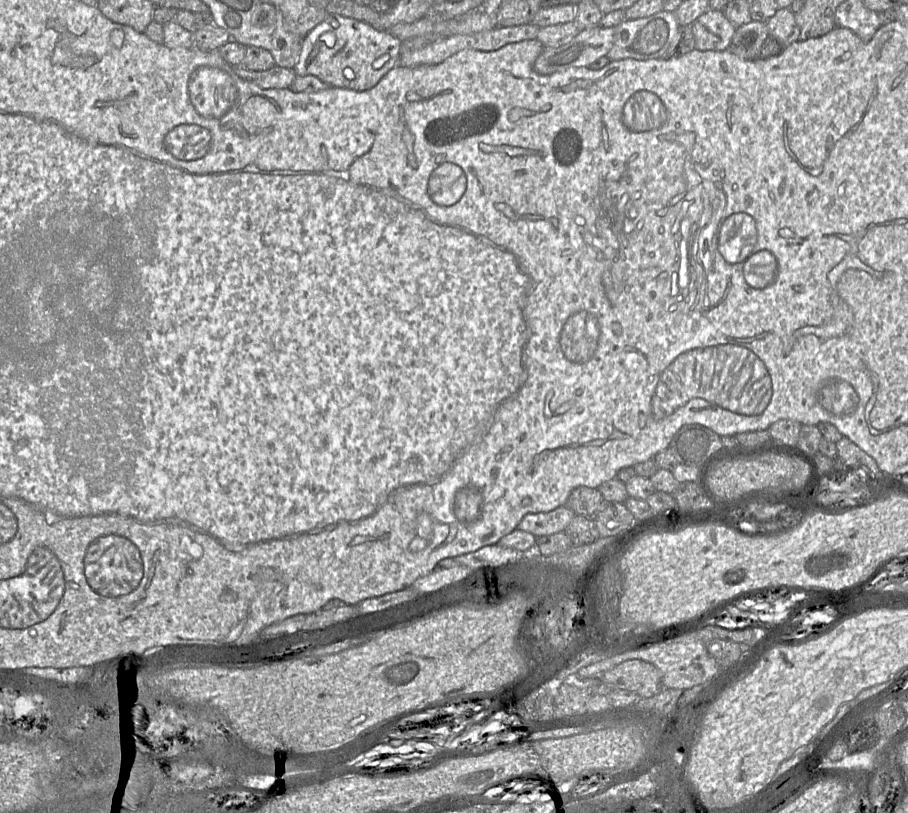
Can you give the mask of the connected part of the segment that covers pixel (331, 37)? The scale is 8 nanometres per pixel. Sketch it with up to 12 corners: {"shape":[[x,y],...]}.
{"shape":[[337,14],[305,37],[294,72],[373,88],[400,59],[388,31]]}

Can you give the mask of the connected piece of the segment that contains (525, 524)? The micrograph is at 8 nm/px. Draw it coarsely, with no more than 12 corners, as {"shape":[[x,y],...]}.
{"shape":[[565,505],[526,514],[517,529],[536,537],[564,531],[576,514]]}

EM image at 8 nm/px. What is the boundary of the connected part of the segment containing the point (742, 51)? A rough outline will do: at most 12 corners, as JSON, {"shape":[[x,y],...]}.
{"shape":[[752,20],[736,28],[727,50],[758,59],[767,23]]}

